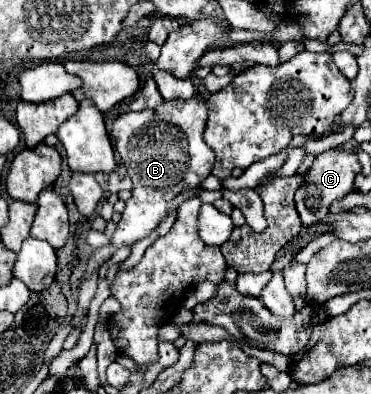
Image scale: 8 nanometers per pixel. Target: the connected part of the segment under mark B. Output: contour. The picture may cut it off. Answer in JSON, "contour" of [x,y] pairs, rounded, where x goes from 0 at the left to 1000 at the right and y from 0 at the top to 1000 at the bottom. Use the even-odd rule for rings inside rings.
{"contour":[[[528,239],[512,254],[447,254],[415,279],[334,284],[307,305],[302,350],[356,452],[356,503],[340,513],[340,533],[329,538],[329,558],[296,619],[264,629],[243,650],[216,721],[226,721],[243,706],[243,695],[259,690],[259,680],[280,670],[280,660],[291,660],[323,624],[356,624],[372,609],[394,604],[404,589],[415,589],[431,574],[431,563],[453,548],[453,518],[480,492],[539,472],[539,462],[566,447],[566,431],[577,421],[577,386],[550,360],[555,310],[555,249],[539,239]]]}

